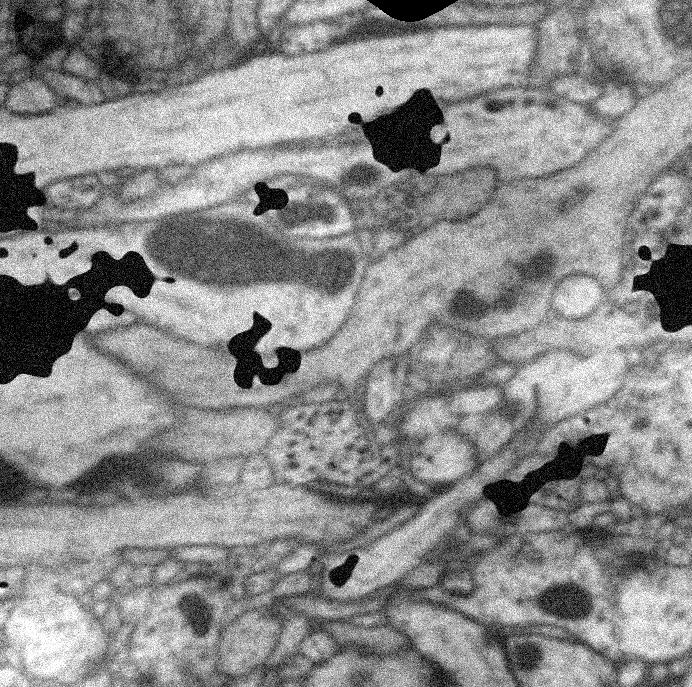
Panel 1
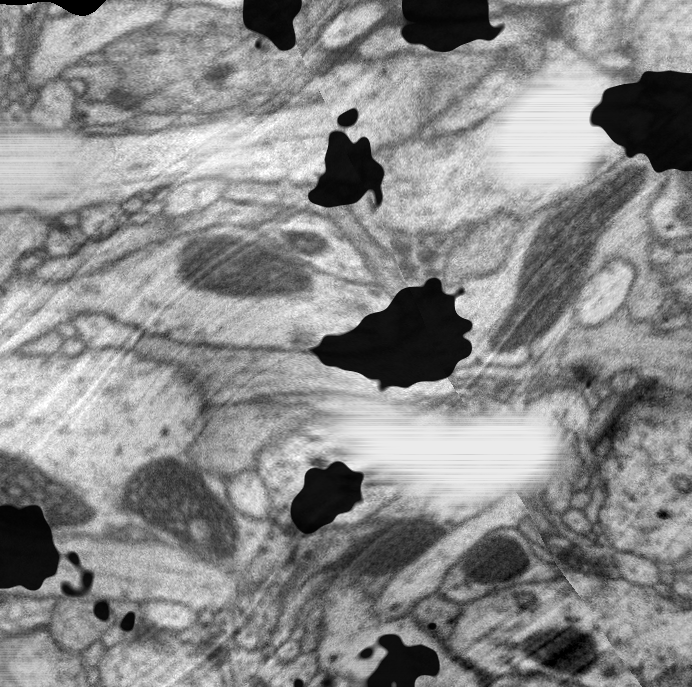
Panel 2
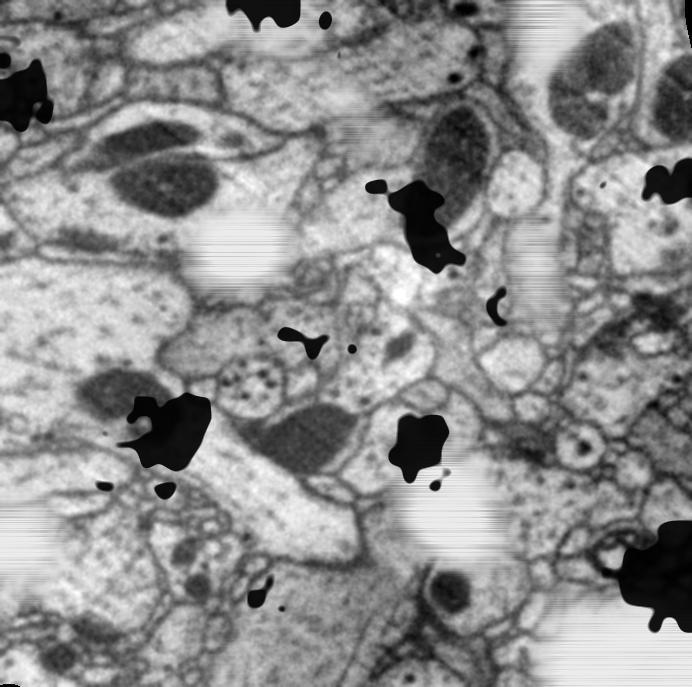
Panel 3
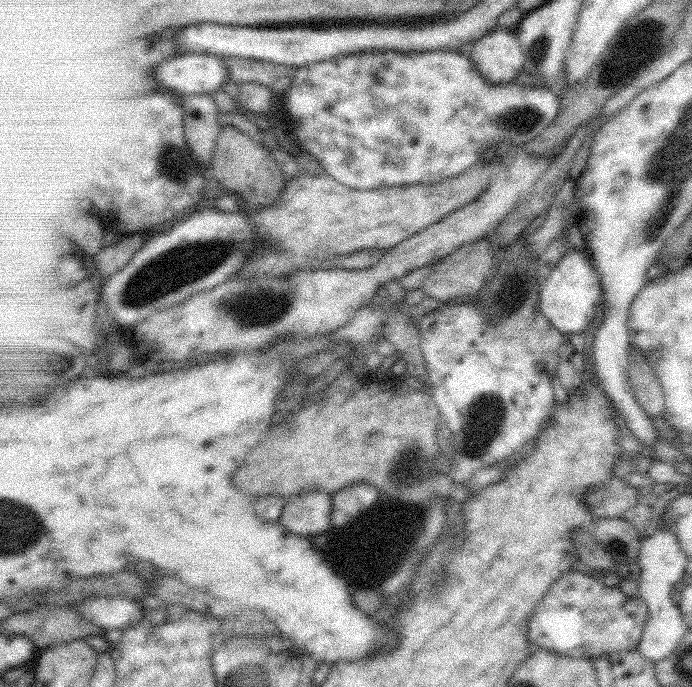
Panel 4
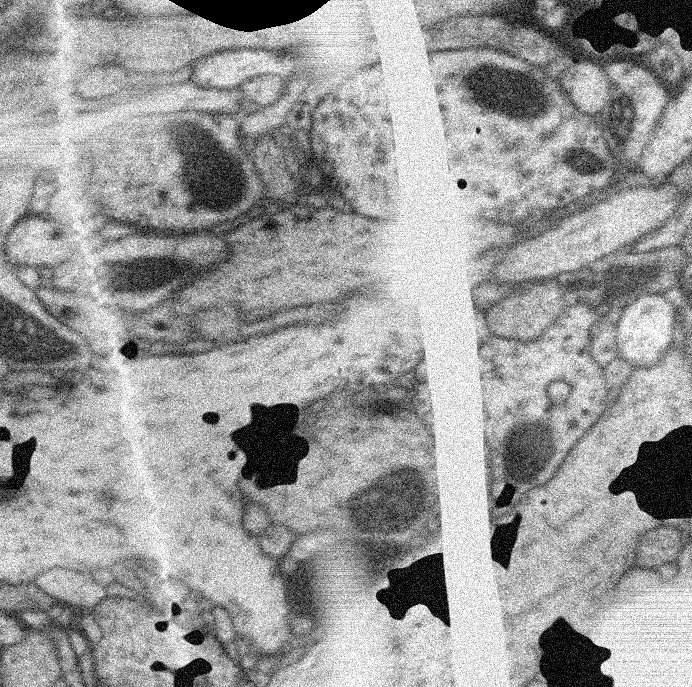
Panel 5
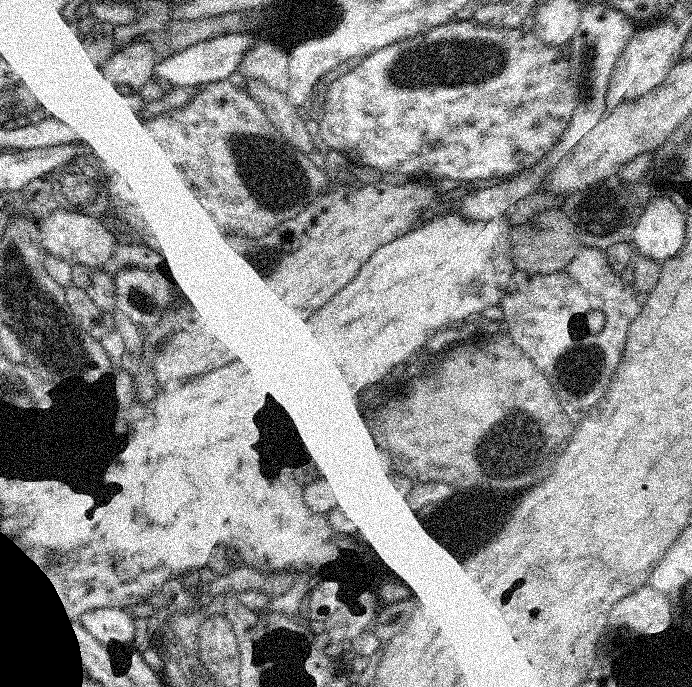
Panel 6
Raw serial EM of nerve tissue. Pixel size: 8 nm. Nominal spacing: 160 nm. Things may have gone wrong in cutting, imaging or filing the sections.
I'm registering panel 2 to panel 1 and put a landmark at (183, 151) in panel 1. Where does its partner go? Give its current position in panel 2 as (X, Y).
(230, 171)

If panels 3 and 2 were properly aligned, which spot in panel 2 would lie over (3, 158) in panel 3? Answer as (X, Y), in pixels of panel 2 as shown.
(108, 244)

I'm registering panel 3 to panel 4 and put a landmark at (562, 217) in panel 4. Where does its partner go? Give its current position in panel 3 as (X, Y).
(501, 107)

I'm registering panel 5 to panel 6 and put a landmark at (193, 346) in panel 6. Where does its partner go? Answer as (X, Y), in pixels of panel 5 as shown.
(167, 323)

